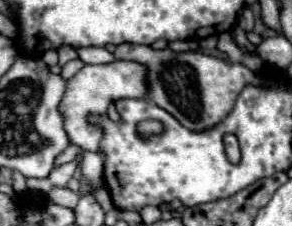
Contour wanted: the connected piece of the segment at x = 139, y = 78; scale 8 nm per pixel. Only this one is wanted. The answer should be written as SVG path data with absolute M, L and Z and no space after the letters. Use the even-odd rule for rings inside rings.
M113 61L107 65L85 65L79 73L75 73L65 83L65 95L61 99L61 117L65 121L65 131L71 145L77 145L83 151L97 151L99 149L99 131L87 123L91 113L107 113L109 103L117 99L139 99L145 97L145 67L133 61Z

